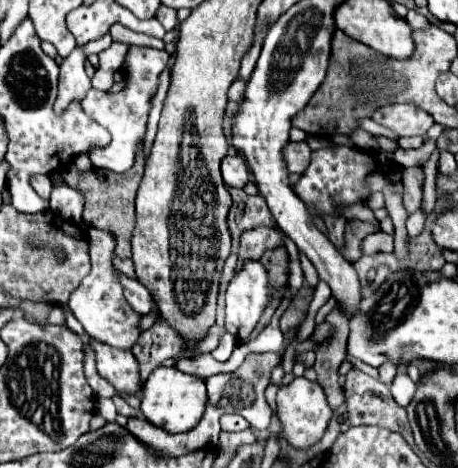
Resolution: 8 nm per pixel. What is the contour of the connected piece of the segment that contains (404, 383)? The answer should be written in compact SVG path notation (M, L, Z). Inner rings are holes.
M408 364L398 365L398 373L396 373L396 377L394 377L392 385L390 385L392 397L394 397L396 403L402 405L402 407L406 407L406 405L412 401L416 389L418 389L418 383L414 383L414 381L408 377L407 367Z

